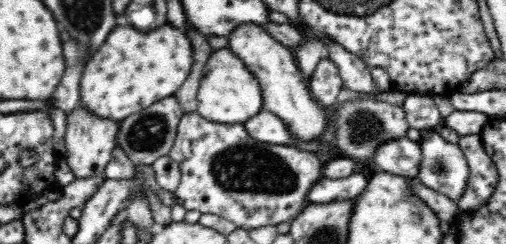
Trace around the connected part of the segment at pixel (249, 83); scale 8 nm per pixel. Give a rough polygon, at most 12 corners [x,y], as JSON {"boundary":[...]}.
{"boundary":[[230,48],[213,50],[197,113],[243,125],[263,110],[260,84]]}

